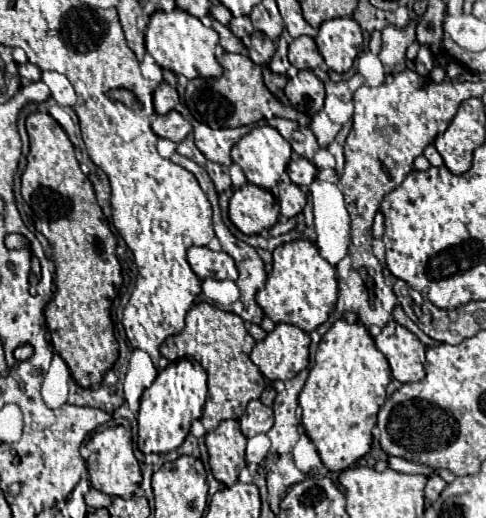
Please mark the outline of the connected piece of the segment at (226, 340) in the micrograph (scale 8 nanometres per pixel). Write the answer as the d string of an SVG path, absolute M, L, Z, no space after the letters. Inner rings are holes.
M200 302L192 306L186 314L184 332L176 334L169 341L169 337L161 344L160 353L170 362L192 356L202 364L208 374L208 398L202 412L202 424L210 432L218 426L218 422L234 418L238 420L246 404L254 398L260 398L262 390L266 388L264 376L260 374L258 366L252 364L250 352L256 340L248 334L244 320L232 312L224 312L208 302ZM170 342L170 345L169 345ZM172 344L172 345L171 345Z

